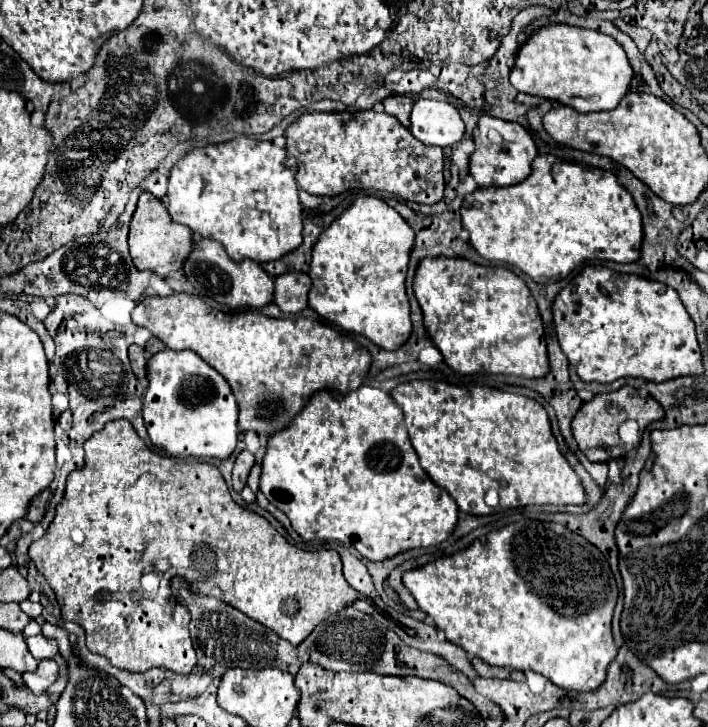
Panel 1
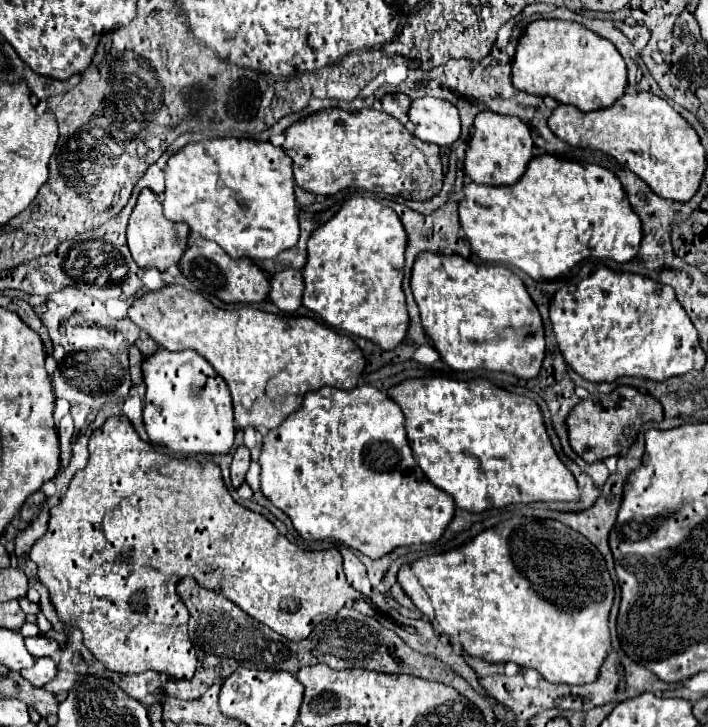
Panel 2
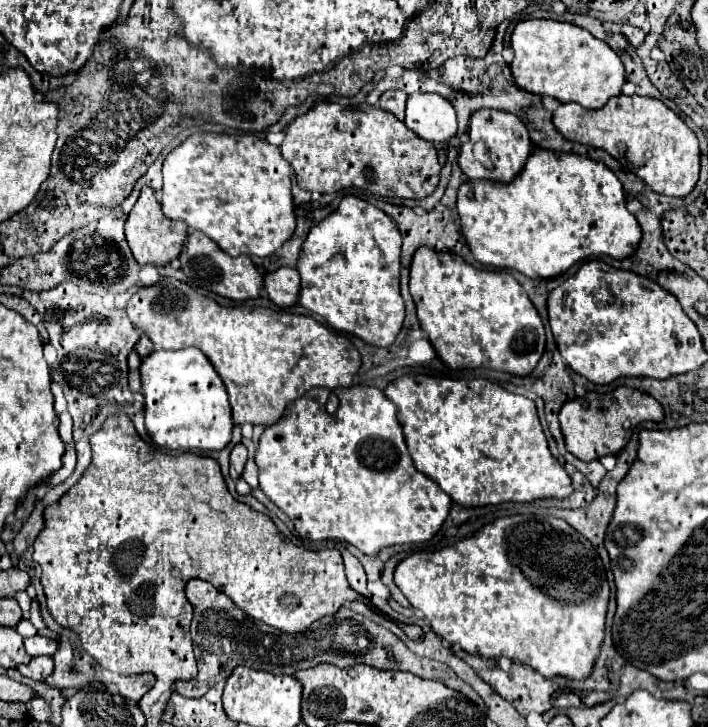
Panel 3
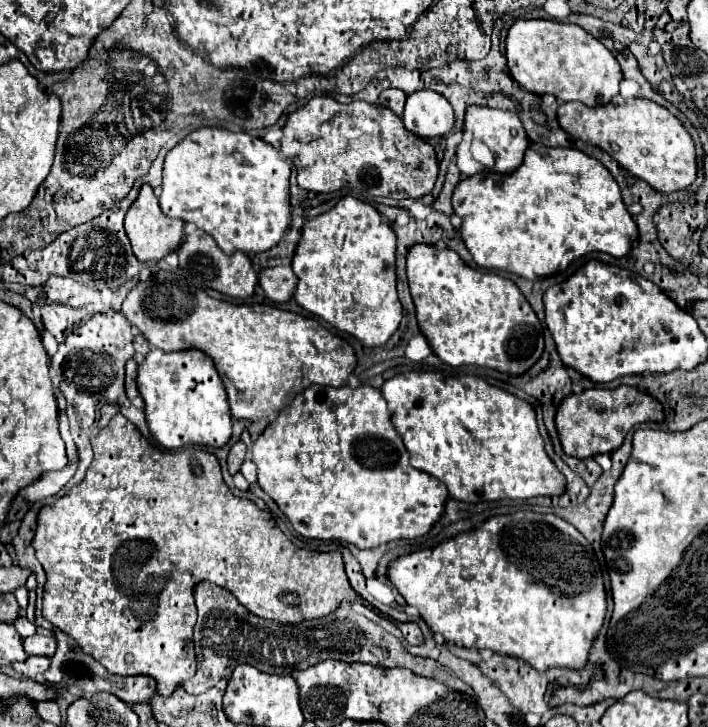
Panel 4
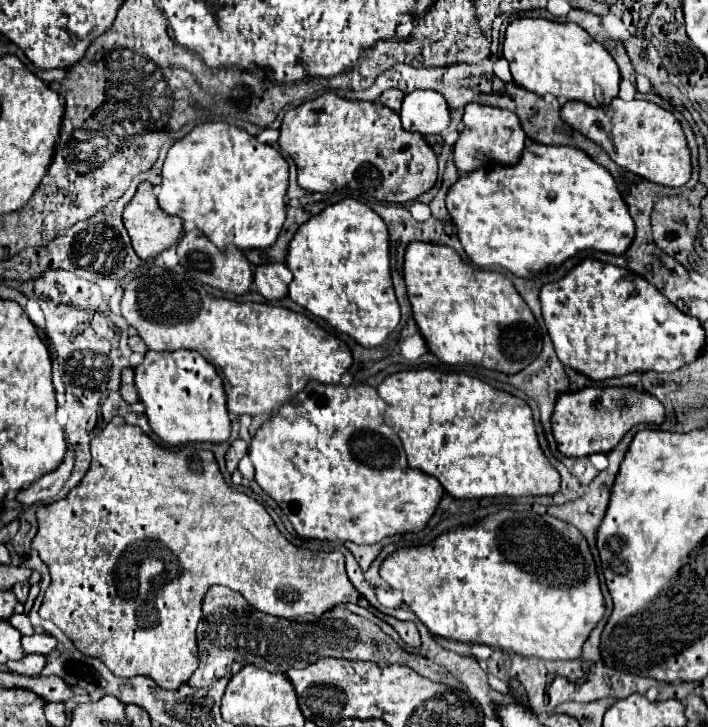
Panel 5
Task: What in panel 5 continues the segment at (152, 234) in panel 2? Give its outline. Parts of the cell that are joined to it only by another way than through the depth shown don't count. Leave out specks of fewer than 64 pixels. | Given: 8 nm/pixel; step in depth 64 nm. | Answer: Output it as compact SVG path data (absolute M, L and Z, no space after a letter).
M142 182L138 186L136 196L130 200L130 204L124 210L124 226L130 234L132 240L132 248L136 250L136 254L142 260L148 258L156 258L160 252L164 252L166 248L174 246L182 234L182 220L176 216L168 216L162 212L162 208L158 206L158 200L152 192L152 184L150 182Z

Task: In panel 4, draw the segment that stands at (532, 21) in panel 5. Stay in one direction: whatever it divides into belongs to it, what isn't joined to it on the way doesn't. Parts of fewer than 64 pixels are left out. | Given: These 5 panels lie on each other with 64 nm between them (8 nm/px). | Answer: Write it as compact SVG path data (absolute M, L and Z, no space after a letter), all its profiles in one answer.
M516 20L508 30L506 58L510 76L528 92L552 94L562 102L578 100L586 106L604 106L618 94L622 70L614 54L576 24L556 20Z

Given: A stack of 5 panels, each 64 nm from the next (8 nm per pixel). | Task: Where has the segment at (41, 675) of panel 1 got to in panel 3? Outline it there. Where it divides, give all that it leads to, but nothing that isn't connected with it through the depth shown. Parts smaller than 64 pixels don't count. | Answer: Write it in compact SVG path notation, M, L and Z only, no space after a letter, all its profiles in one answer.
M50 656L32 658L32 662L28 666L18 666L18 672L32 680L46 680L52 674L52 670L54 670L54 662Z

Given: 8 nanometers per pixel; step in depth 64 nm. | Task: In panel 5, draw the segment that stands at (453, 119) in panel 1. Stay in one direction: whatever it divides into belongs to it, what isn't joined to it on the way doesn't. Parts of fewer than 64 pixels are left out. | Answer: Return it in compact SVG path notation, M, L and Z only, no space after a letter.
M414 90L404 96L400 120L408 132L422 136L440 134L450 124L450 110L444 96L436 90Z

